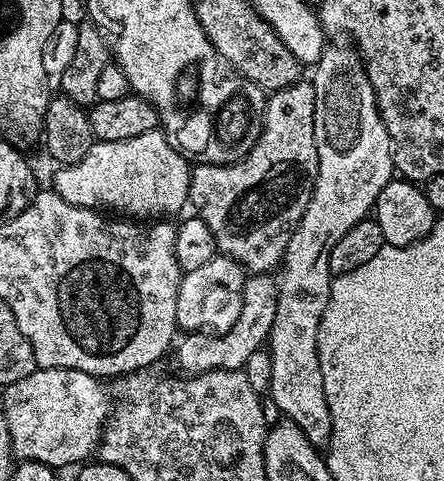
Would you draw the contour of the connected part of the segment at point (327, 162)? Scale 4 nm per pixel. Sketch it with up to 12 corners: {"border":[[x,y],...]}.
{"border":[[359,50],[310,76],[318,177],[278,271],[272,403],[332,436],[318,361],[330,249],[394,178]]}

